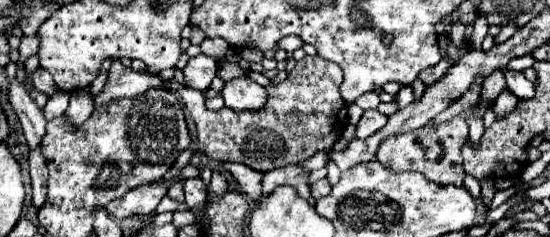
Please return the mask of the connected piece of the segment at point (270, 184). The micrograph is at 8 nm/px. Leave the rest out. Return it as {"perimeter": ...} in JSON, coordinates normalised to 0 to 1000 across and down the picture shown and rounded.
{"perimeter":[[[547,696],[496,713],[478,747],[478,823],[489,823],[504,781],[529,781],[540,806],[555,814],[555,831],[562,831],[562,738],[565,722],[551,713]]]}

